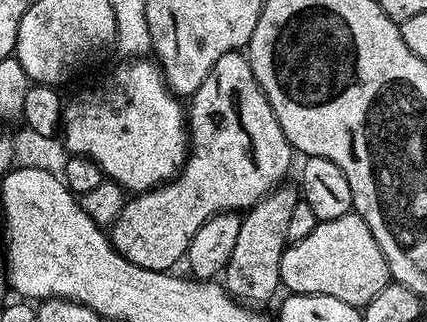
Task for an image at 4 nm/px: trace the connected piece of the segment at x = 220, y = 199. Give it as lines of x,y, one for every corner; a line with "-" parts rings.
239,51
225,53
209,77
205,77
203,84
190,96
189,154
183,170
174,179
150,191
132,194
126,200
120,215
109,227
111,246
133,261
133,265
141,265
150,271
171,271
174,263
186,256
193,235
203,222
219,212
246,212
247,208
253,207
282,184
291,167
291,155
291,142
285,137
261,85
253,77
246,54

